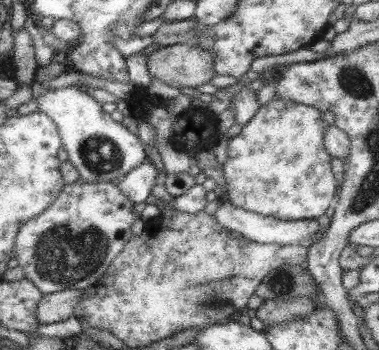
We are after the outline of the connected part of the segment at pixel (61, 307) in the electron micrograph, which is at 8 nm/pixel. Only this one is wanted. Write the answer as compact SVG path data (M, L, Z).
M69 289L45 294L36 305L36 320L40 324L65 321L74 315L74 307L81 300L82 290Z

